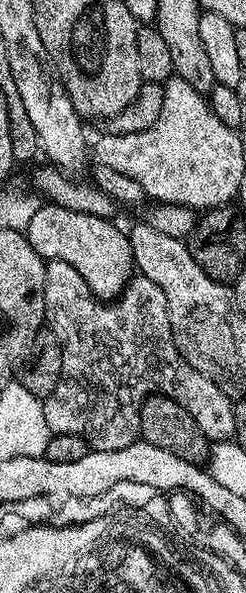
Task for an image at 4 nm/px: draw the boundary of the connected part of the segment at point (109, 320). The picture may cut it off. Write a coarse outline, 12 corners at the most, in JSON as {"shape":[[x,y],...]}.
{"shape":[[47,260],[62,377],[51,435],[122,450],[138,400],[110,370],[178,352],[164,290],[138,274],[116,300]]}

